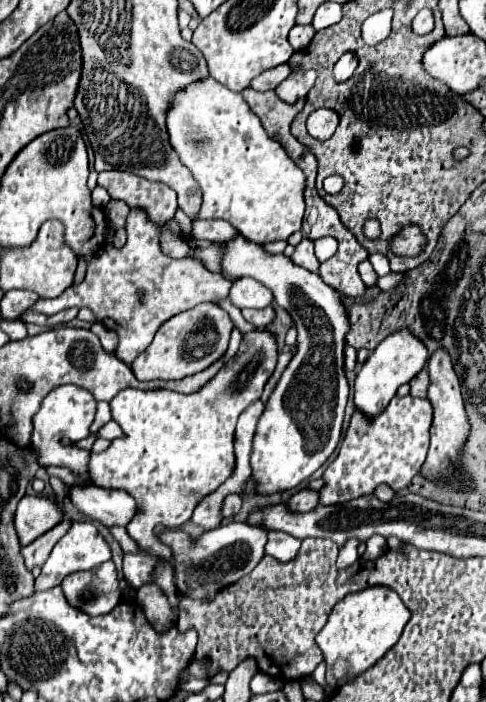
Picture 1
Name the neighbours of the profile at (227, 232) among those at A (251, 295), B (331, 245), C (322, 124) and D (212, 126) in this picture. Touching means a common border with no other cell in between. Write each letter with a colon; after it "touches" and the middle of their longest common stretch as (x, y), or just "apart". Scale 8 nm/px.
A: apart
B: apart
C: apart
D: touches (220, 219)

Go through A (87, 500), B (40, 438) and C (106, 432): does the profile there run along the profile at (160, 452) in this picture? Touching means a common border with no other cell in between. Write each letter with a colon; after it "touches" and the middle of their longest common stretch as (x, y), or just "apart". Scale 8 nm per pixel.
A: touches (122, 491)
B: touches (89, 470)
C: touches (119, 428)

